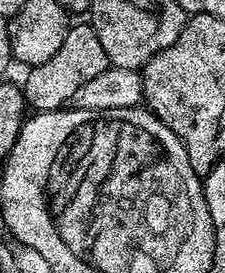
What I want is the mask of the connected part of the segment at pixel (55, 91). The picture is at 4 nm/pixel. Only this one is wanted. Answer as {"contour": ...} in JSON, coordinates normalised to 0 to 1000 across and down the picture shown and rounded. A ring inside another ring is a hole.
{"contour":[[[347,77],[293,110],[284,154],[213,223],[129,249],[111,267],[116,293],[89,315],[116,359],[120,396],[138,410],[249,407],[289,396],[316,374],[338,326],[360,326],[409,282],[462,267],[493,242],[480,194],[462,194],[462,165],[444,165],[444,136],[427,136],[418,103],[396,81]]]}

